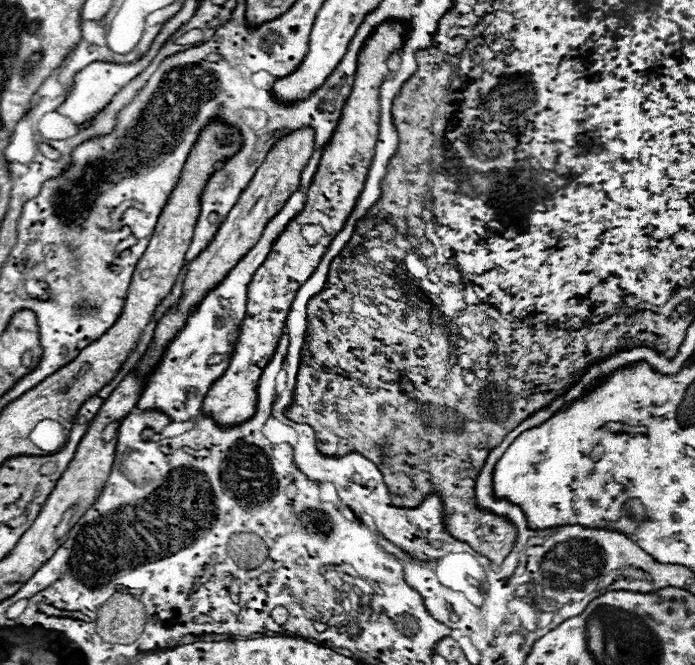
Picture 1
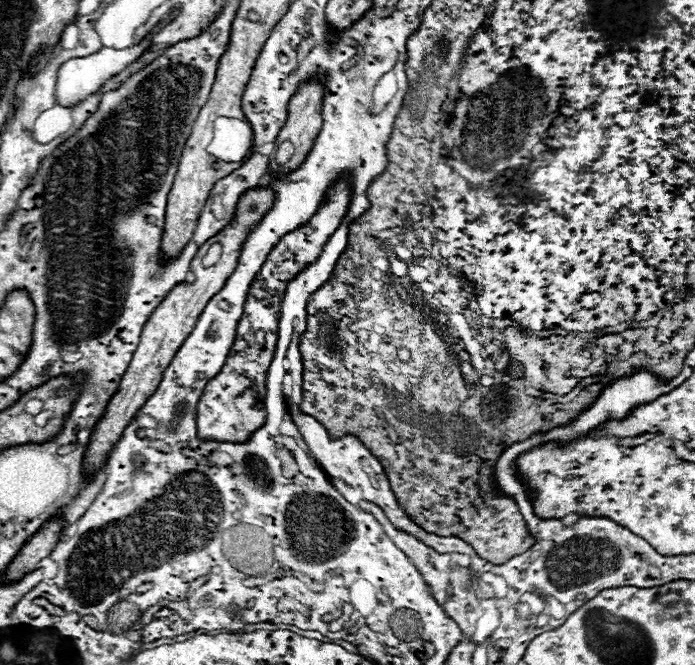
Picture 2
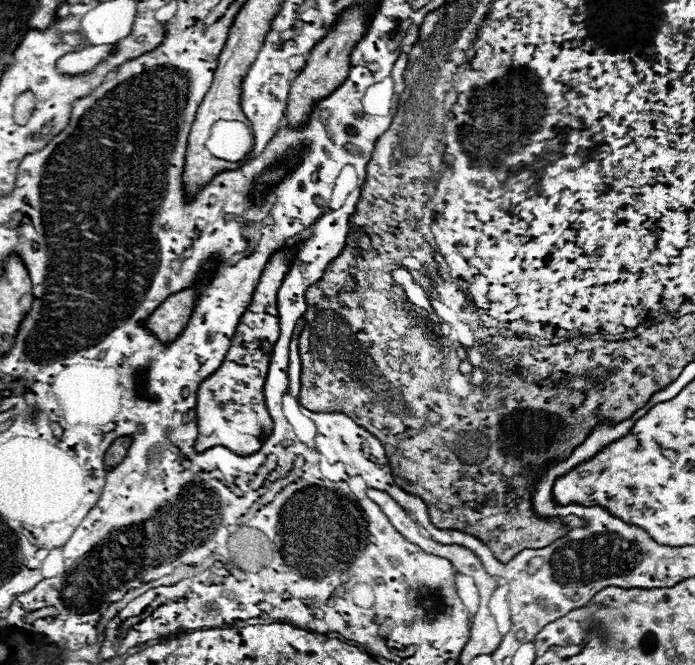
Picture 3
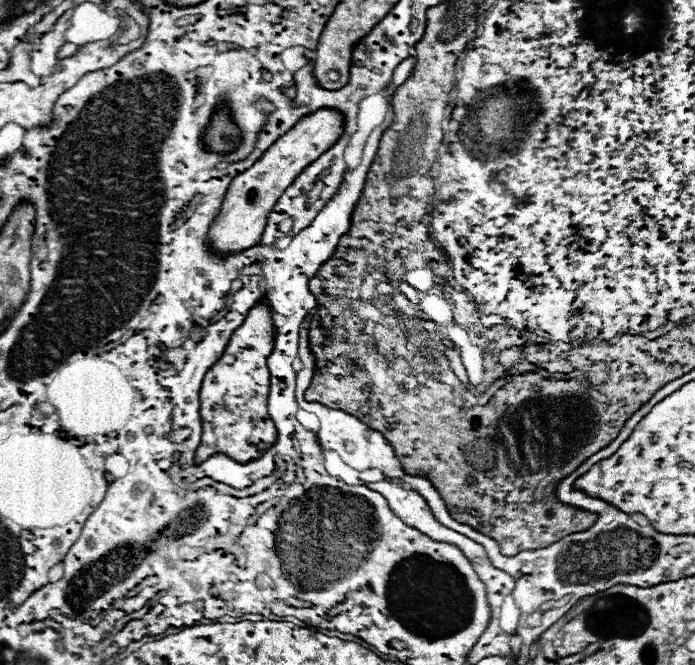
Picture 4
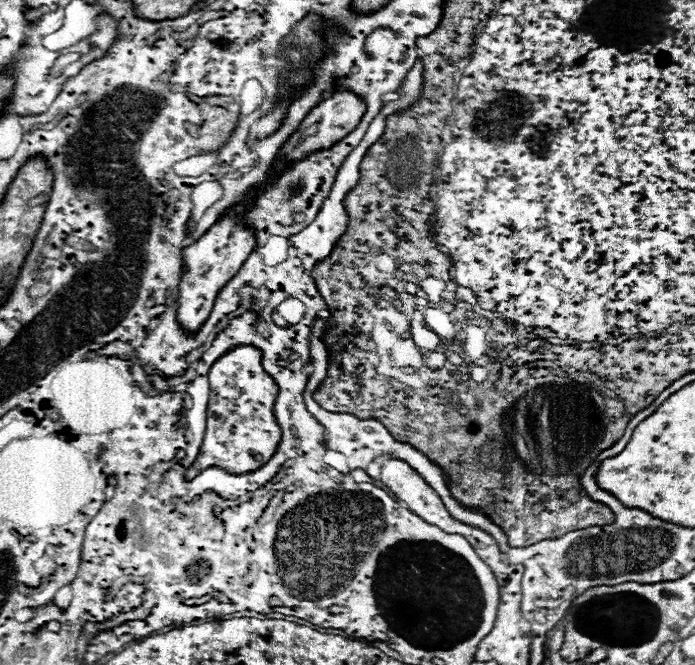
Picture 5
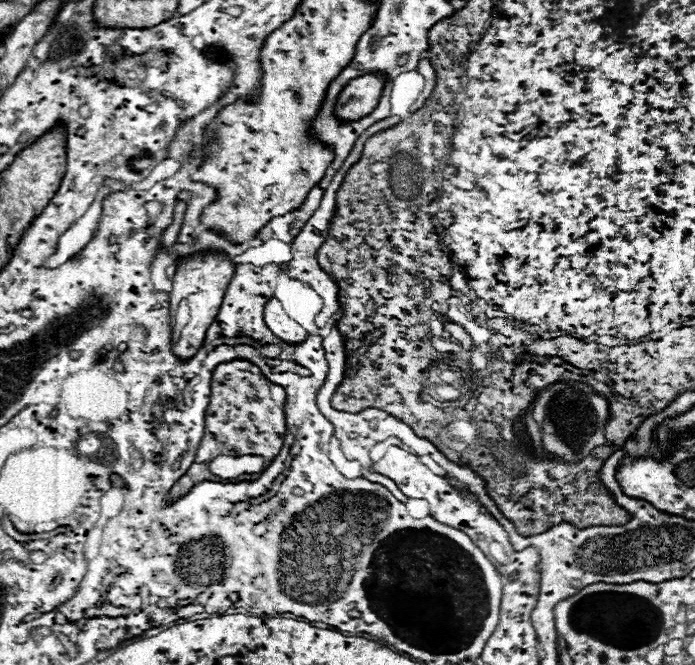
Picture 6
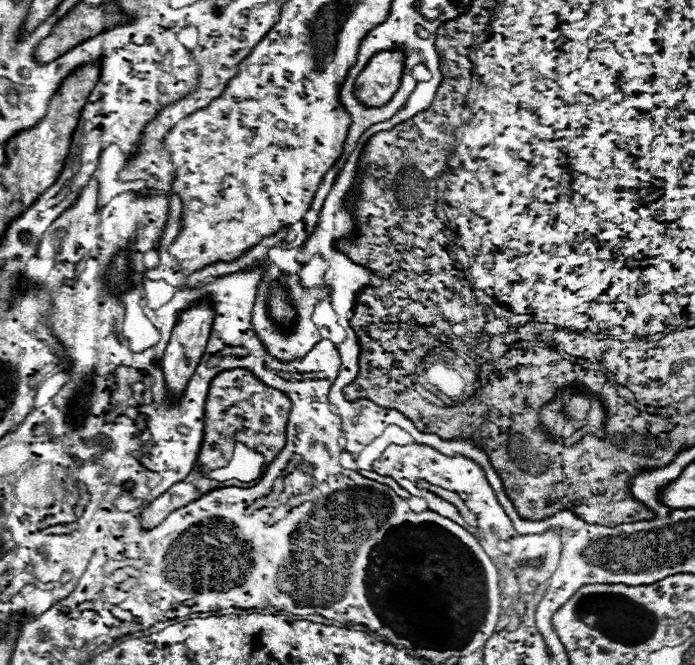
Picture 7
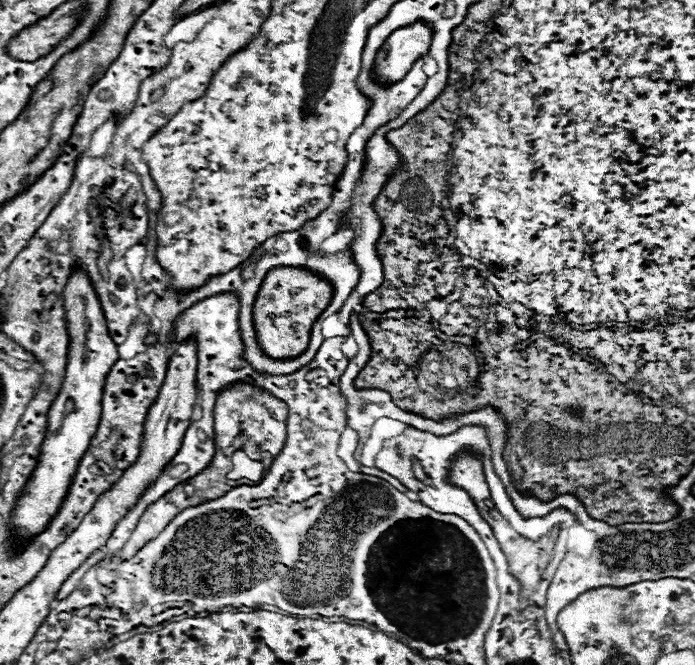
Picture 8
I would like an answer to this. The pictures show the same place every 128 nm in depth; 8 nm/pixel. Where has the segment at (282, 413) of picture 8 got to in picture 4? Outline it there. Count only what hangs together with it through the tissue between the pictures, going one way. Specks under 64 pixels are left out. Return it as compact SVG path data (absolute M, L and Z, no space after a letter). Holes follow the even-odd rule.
M266 298L258 302L254 308L250 308L248 316L244 318L242 326L236 328L236 332L230 336L230 342L222 354L222 358L206 372L202 386L200 386L200 418L202 418L202 440L196 448L196 464L204 462L208 456L216 452L224 452L232 456L236 462L248 462L258 456L262 456L274 442L276 442L276 426L272 418L268 416L268 388L270 388L270 372L266 366L268 356L274 350L274 312L266 304Z

